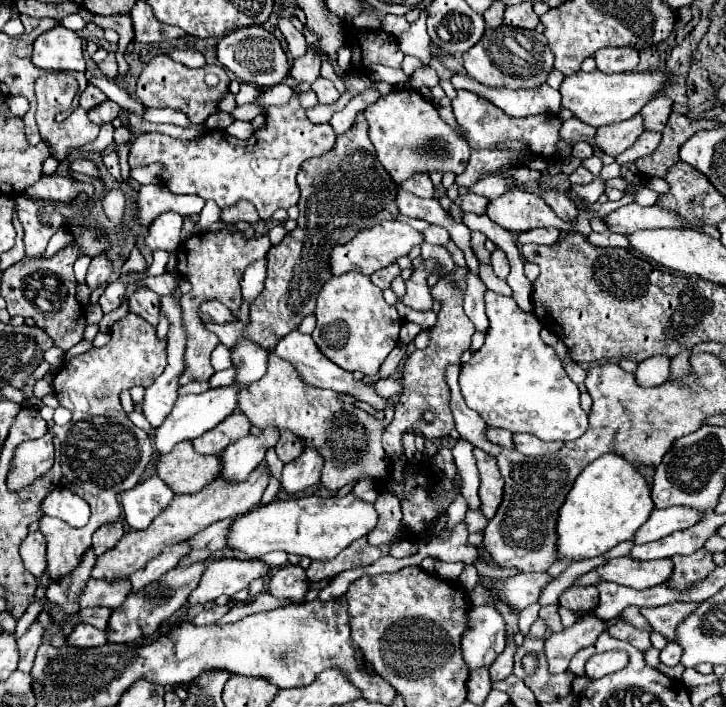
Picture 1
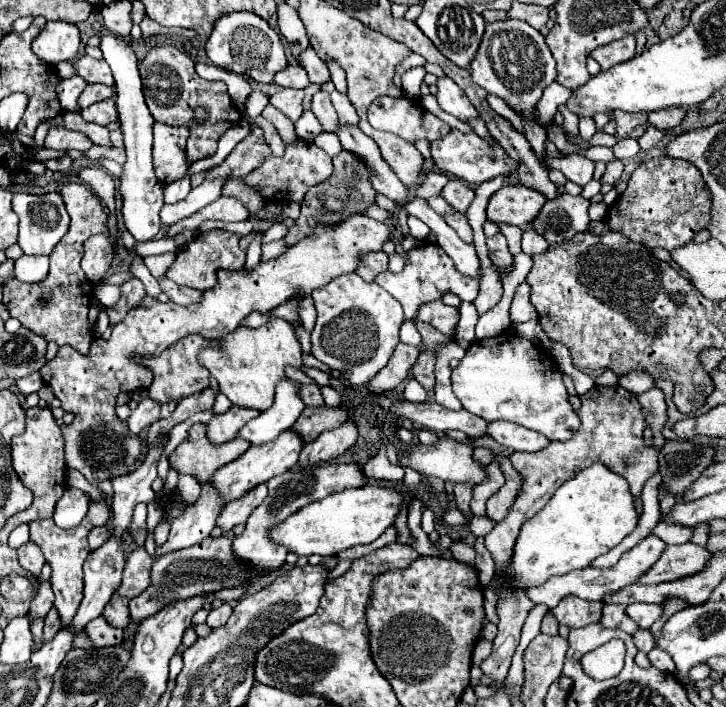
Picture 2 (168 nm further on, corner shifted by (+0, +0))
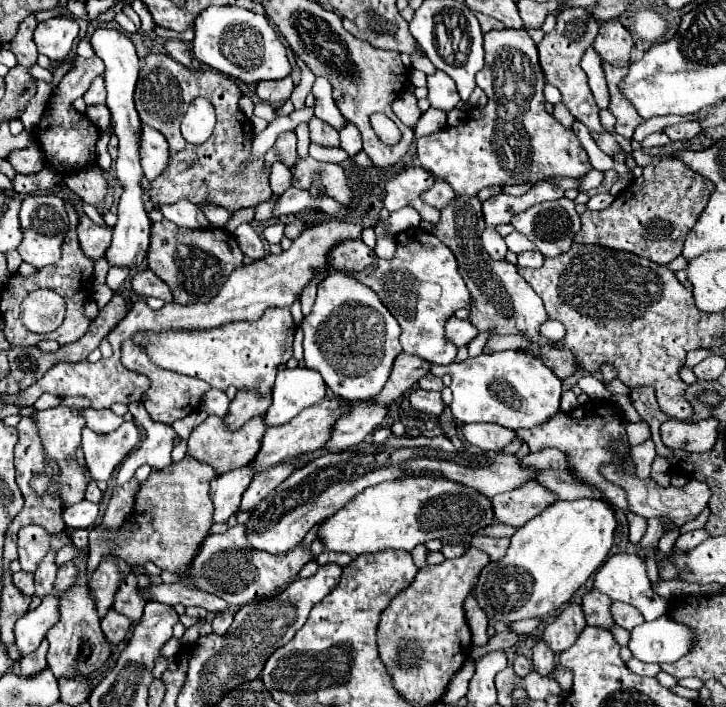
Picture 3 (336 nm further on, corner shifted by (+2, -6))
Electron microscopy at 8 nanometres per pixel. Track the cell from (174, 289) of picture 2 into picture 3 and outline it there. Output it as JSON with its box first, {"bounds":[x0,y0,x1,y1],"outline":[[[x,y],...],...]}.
{"bounds":[131,269,173,303],"outline":[[[149,269],[139,271],[133,279],[131,279],[131,287],[135,293],[143,295],[143,297],[159,297],[165,303],[173,301],[173,293],[169,293],[169,285],[165,285],[165,281],[161,281],[157,275],[153,275]]]}

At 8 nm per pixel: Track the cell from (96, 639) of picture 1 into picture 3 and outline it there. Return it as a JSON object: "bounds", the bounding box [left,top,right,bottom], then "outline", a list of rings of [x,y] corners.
{"bounds":[101,609,131,645],"outline":[[[109,609],[109,613],[101,619],[101,631],[105,633],[105,639],[111,645],[123,643],[125,637],[127,637],[129,627],[131,627],[131,621],[125,615],[121,615],[121,613],[113,611],[113,609]]]}

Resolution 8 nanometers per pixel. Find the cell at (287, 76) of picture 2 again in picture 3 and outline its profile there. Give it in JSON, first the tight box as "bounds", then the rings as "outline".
{"bounds":[257,77,293,105],"outline":[[[291,77],[277,79],[277,81],[259,81],[257,83],[257,95],[263,101],[269,101],[273,105],[283,105],[293,93],[293,81]]]}

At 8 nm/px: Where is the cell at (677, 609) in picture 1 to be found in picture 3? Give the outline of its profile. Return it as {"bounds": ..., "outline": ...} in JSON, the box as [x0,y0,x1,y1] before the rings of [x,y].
{"bounds":[611,601,645,631],"outline":[[[615,601],[615,603],[611,605],[611,613],[613,613],[615,623],[617,623],[619,627],[627,629],[627,631],[631,631],[633,627],[637,627],[637,625],[641,625],[641,623],[645,621],[645,619],[641,617],[641,613],[637,613],[637,609],[635,609],[633,605],[619,603],[619,601]]]}

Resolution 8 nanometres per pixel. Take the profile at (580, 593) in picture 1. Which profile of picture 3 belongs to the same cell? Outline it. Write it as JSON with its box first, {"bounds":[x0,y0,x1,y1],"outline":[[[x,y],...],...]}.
{"bounds":[543,603,585,651],"outline":[[[569,603],[561,611],[561,615],[555,617],[553,623],[545,627],[543,641],[553,649],[553,651],[565,651],[569,649],[579,633],[585,629],[585,615],[579,603]]]}

